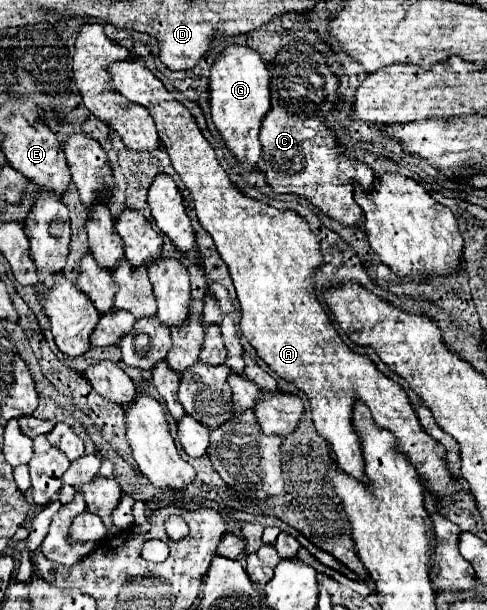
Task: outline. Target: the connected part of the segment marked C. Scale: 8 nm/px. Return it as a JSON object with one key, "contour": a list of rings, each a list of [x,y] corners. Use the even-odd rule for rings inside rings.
{"contour":[[[297,42],[291,48],[281,50],[269,70],[273,74],[273,108],[265,116],[259,134],[267,184],[277,194],[295,194],[309,200],[315,208],[343,226],[357,226],[357,222],[363,220],[363,212],[353,198],[353,176],[371,176],[367,192],[373,190],[375,176],[367,164],[345,158],[339,152],[335,134],[325,126],[325,118],[333,112],[337,98],[337,76],[329,70],[325,56],[315,52],[309,42]],[[347,176],[351,176],[351,182]]]}

